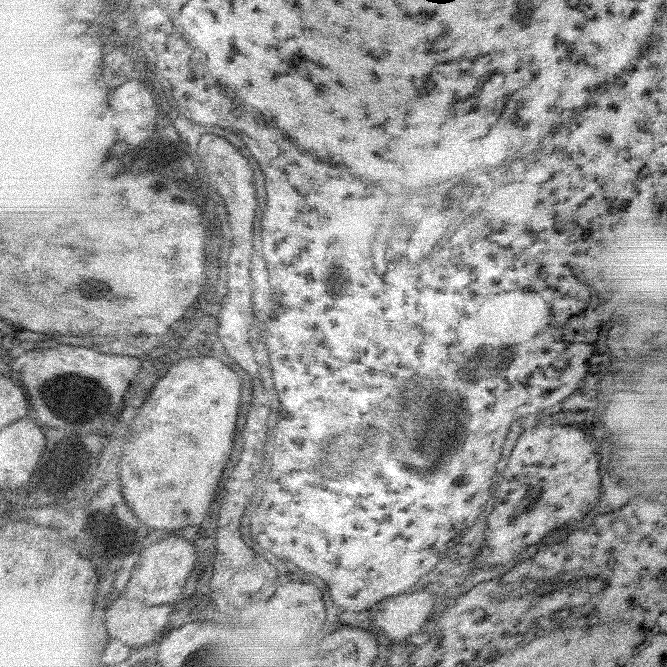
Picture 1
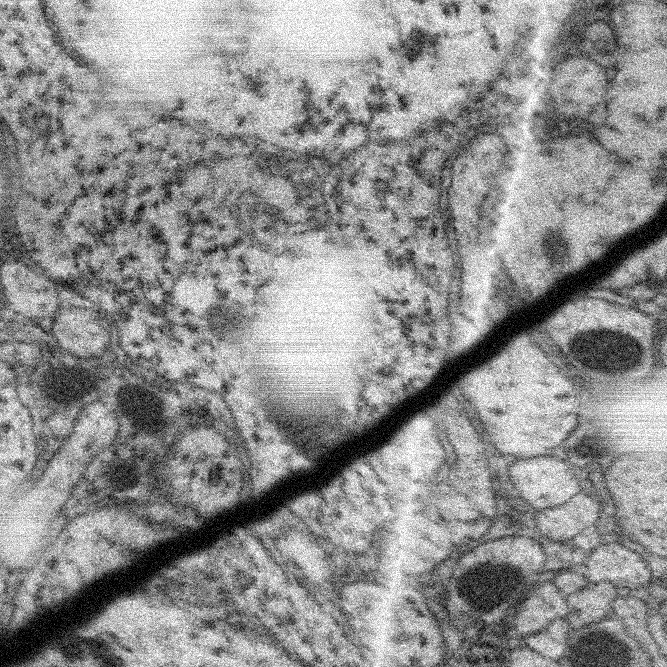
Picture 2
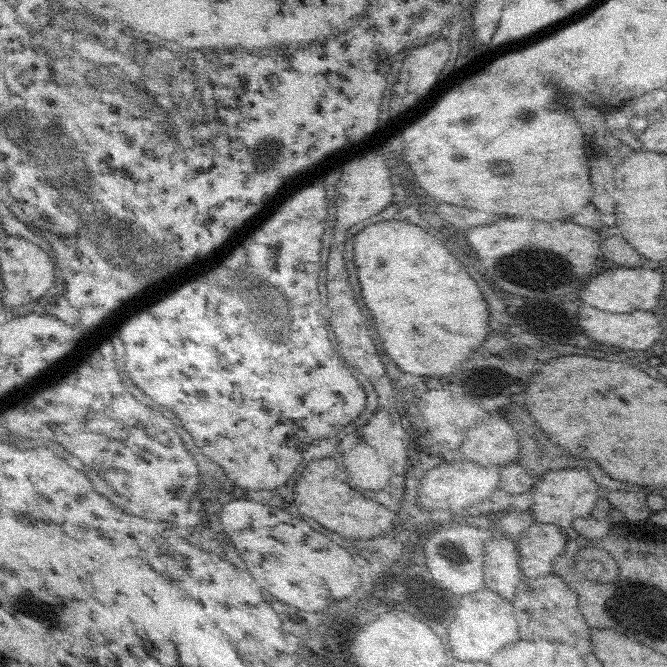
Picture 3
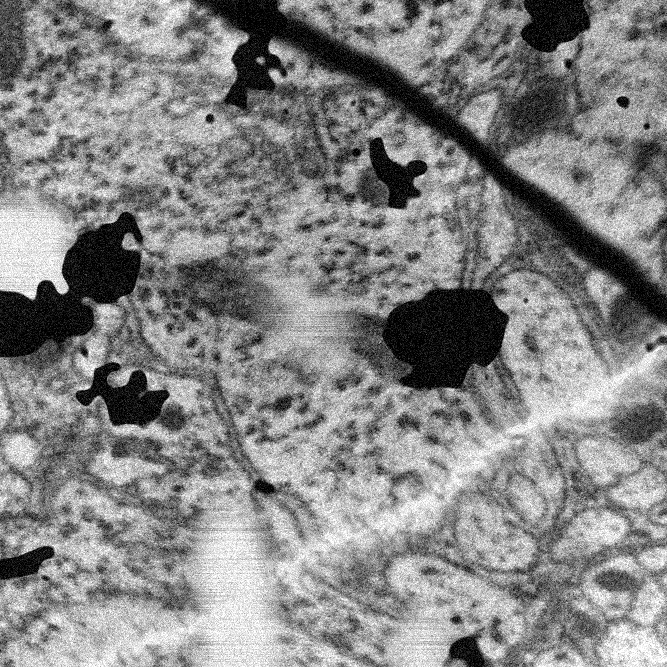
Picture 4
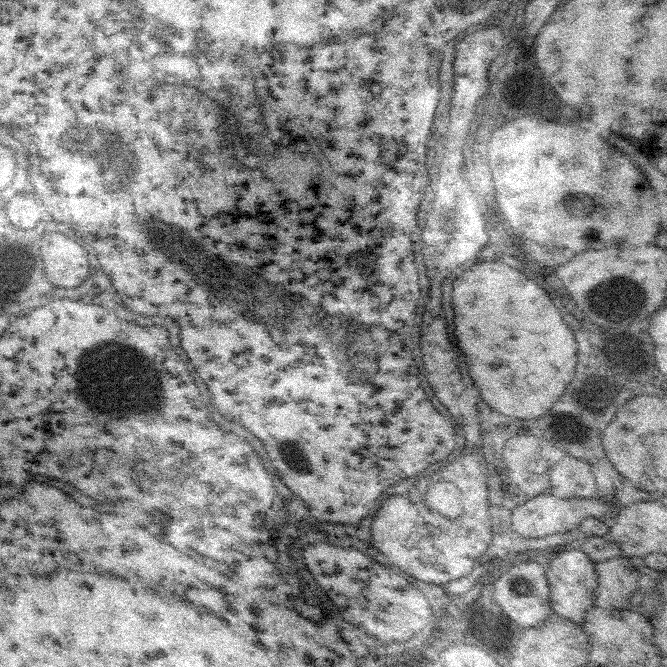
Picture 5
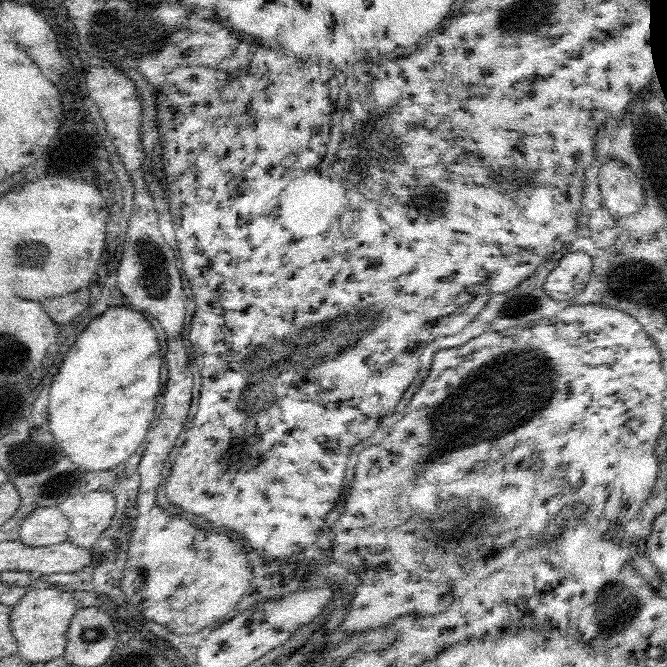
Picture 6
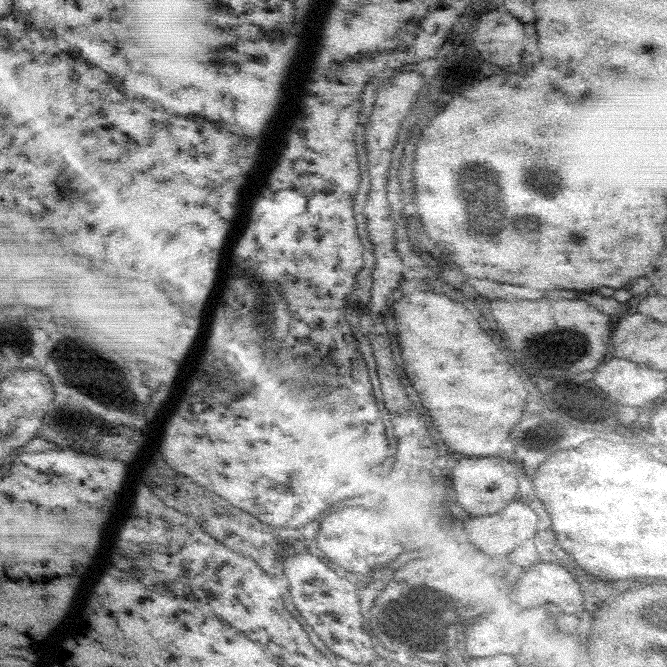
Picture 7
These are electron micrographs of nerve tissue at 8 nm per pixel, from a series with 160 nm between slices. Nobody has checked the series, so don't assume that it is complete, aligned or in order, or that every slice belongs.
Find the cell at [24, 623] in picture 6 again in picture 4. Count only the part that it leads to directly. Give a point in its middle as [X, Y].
[649, 602]

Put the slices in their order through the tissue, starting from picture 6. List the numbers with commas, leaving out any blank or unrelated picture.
6, 5, 3, 4, 1, 2, 7

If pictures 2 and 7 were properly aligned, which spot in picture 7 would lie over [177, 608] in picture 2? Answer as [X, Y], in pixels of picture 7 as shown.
[122, 584]

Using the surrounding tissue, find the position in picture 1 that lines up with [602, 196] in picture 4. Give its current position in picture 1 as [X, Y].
[60, 240]

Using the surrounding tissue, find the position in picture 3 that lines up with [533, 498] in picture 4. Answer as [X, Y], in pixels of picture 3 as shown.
[370, 455]

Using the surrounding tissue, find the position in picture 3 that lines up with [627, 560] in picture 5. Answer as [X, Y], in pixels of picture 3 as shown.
[563, 525]

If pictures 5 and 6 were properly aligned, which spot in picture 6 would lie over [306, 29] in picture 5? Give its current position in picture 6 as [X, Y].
[301, 54]

